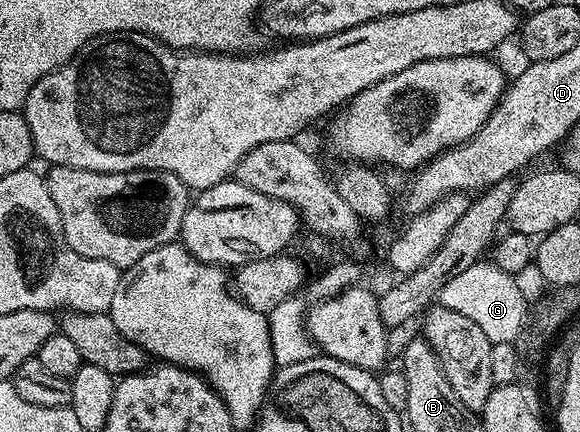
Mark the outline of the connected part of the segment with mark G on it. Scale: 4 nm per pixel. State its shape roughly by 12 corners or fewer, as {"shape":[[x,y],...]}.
{"shape":[[481,261],[438,301],[492,343],[515,342],[528,301],[511,272]]}

